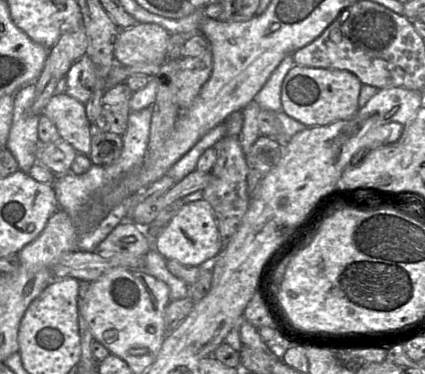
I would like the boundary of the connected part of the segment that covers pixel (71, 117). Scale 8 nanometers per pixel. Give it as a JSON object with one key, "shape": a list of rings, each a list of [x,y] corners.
{"shape":[[[55,94],[47,103],[43,114],[57,127],[60,138],[74,147],[78,153],[89,157],[92,125],[85,105],[67,94]]]}

